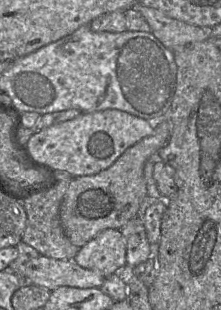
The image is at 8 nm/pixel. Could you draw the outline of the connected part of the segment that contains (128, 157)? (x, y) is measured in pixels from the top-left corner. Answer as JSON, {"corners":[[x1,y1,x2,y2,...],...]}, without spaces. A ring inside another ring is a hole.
{"corners":[[163,119,154,123,153,133,127,148,109,168,94,175,72,178,62,200,59,214,66,236,78,248,84,246,103,230,110,228,120,229,138,215,140,206,147,196,144,165,147,160,157,158,159,150,167,143,170,137,169,120]]}

